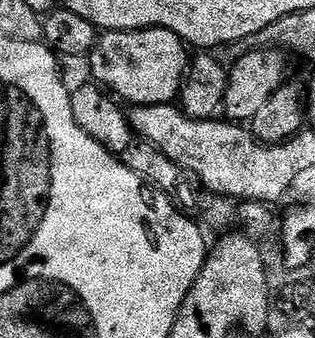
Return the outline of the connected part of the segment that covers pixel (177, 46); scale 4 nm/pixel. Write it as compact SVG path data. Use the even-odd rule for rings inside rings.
M139 28L135 32L103 32L90 49L91 76L94 83L102 86L128 105L165 104L176 99L183 86L183 78L189 67L189 52L177 34L164 28Z

